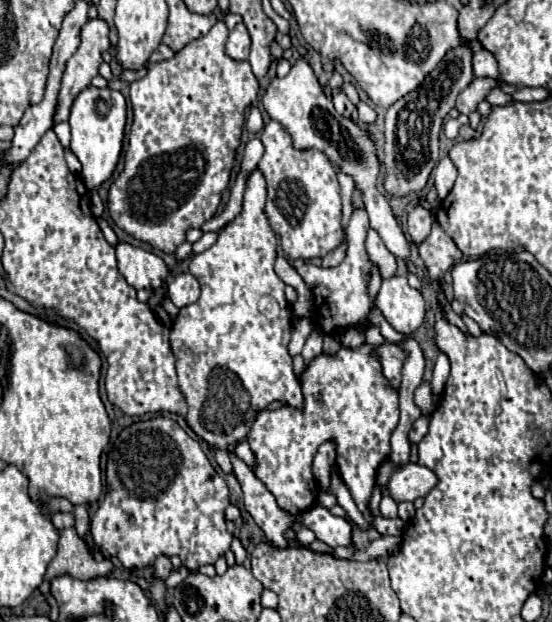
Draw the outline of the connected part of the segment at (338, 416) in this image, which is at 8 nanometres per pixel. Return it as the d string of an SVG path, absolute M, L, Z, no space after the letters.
M363 344L359 350L349 350L341 346L341 350L335 356L321 354L311 360L311 364L305 368L301 376L301 386L303 386L303 396L305 404L303 410L293 410L291 406L281 406L279 410L261 410L253 422L253 426L247 432L247 442L255 454L255 466L251 468L253 474L265 484L265 488L275 496L277 504L291 512L307 512L309 508L315 506L317 502L317 482L311 472L313 456L315 450L327 442L335 440L337 442L337 468L347 484L357 508L361 510L363 518L373 526L373 512L369 512L369 496L373 494L375 486L375 476L379 466L389 458L391 454L391 432L399 424L399 390L389 388L387 380L381 374L381 364L375 356L371 356L373 346Z

